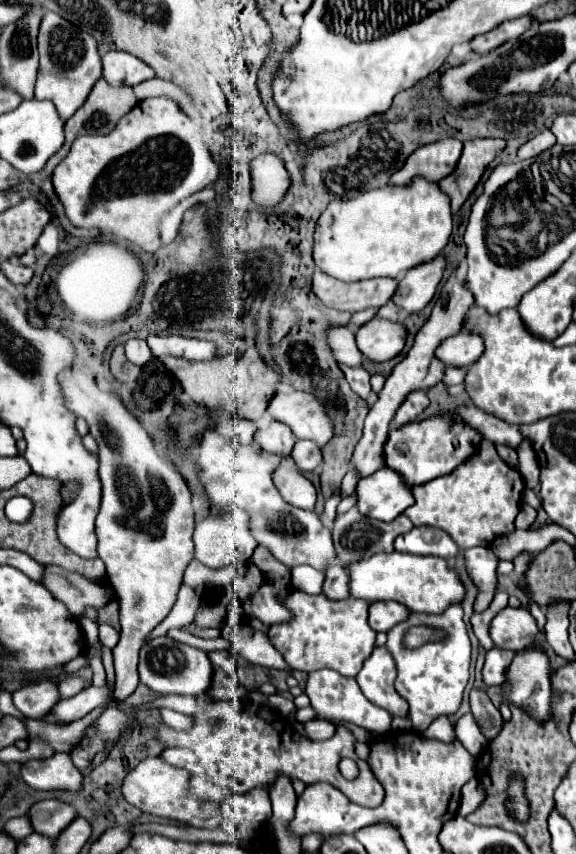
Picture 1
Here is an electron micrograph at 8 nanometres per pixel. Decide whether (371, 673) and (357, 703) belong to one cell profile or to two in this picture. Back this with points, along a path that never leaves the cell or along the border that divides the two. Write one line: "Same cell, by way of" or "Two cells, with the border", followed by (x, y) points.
Two cells, with the border (356, 678), (362, 693), (374, 705), (386, 709), (393, 716)

